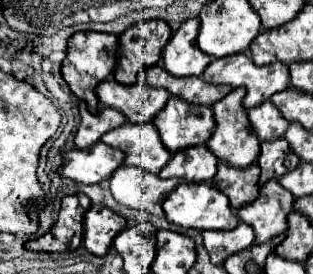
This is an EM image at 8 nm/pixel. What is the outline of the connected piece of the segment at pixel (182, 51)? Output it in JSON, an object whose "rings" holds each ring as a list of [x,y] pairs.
{"rings":[[[198,19],[184,21],[182,27],[170,37],[162,53],[162,67],[174,77],[192,77],[202,75],[210,57],[198,49]]]}

